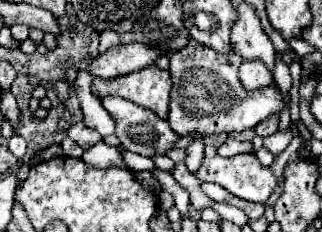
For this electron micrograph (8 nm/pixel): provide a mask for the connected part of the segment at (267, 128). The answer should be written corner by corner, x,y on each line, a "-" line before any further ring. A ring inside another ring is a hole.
272,115
270,119
258,123
254,131
256,131
256,135
260,135
260,137
268,137
268,135
272,135
276,129
278,129
278,117

